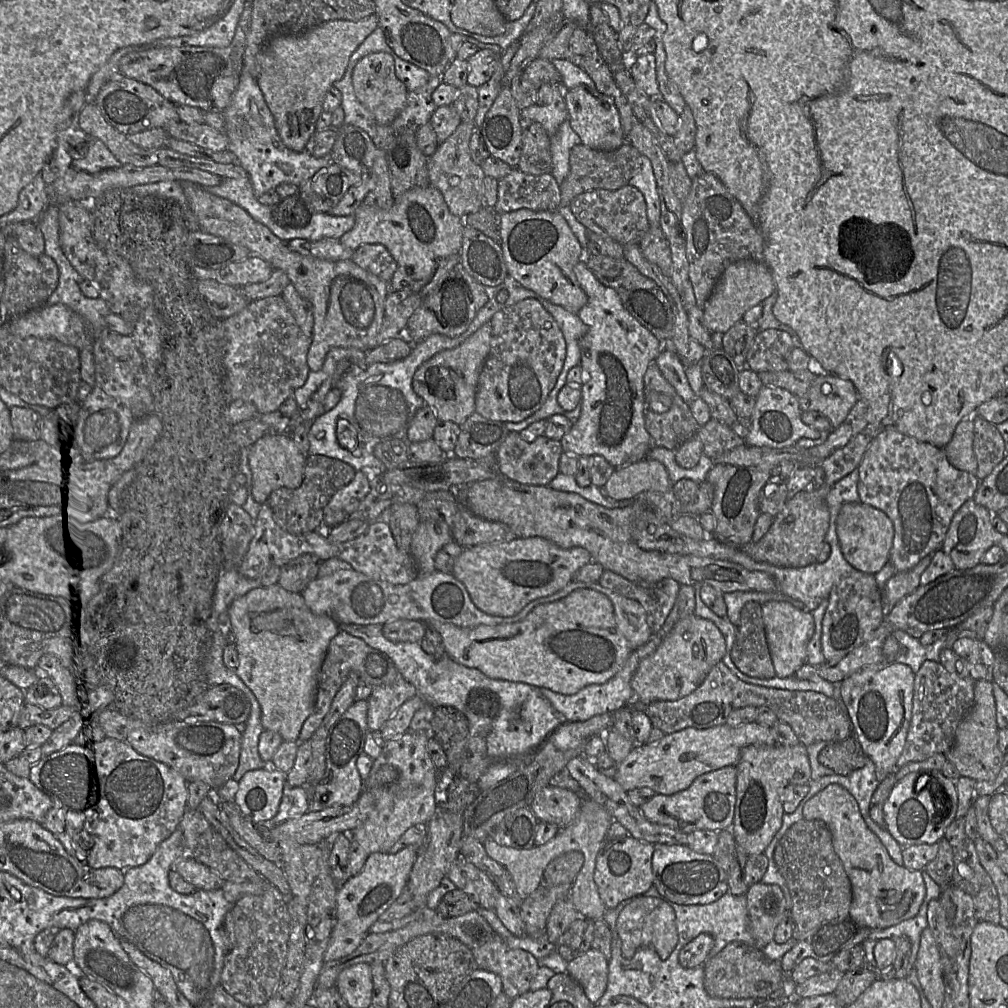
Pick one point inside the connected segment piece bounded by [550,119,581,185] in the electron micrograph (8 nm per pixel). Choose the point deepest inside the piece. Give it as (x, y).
(562, 142)

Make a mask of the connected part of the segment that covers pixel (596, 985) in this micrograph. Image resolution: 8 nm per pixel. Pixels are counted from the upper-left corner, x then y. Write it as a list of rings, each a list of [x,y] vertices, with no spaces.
[[[590,949],[567,963],[566,972],[583,988],[587,998],[597,1004],[608,985],[609,960],[598,950]]]

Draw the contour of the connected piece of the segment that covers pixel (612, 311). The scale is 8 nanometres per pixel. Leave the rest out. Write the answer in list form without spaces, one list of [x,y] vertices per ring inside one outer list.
[[[585,260],[574,267],[574,273],[580,287],[587,295],[586,304],[577,312],[579,318],[588,327],[581,338],[580,365],[584,372],[581,386],[581,413],[578,421],[560,440],[563,452],[581,456],[602,456],[615,468],[644,459],[654,447],[651,436],[645,429],[646,399],[644,374],[649,364],[665,347],[650,331],[643,327],[623,306],[618,293],[603,285],[587,267]]]

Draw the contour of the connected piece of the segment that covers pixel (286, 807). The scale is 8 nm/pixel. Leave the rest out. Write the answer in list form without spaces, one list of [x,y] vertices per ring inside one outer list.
[[[285,780],[277,814],[268,822],[256,824],[257,829],[274,828],[284,822],[301,817],[309,811],[309,791],[305,786],[293,787]]]

